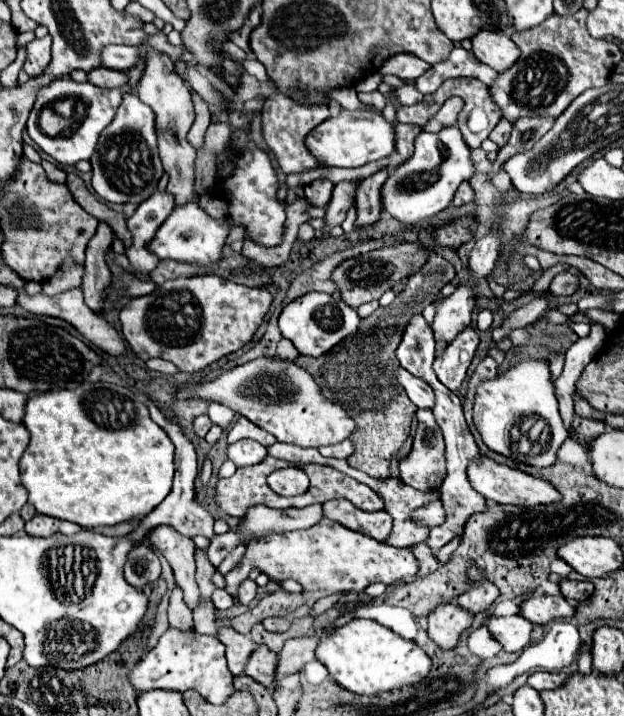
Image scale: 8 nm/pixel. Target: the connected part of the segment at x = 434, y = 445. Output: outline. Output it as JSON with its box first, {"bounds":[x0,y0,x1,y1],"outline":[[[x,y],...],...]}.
{"bounds":[400,409,446,489],"outline":[[[430,409],[416,411],[418,429],[414,435],[412,453],[400,461],[400,479],[414,489],[430,489],[444,481],[446,461],[444,461],[444,437],[432,417]]]}

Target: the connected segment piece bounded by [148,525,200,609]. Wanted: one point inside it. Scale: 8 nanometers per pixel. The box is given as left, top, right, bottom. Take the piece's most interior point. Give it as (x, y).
(179, 550)

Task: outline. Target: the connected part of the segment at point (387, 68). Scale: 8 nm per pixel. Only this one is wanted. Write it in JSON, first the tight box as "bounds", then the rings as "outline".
{"bounds":[380,53,430,81],"outline":[[[398,53],[398,55],[388,57],[384,61],[380,73],[382,75],[396,75],[396,77],[404,77],[408,81],[414,81],[426,69],[430,69],[430,65],[426,65],[426,61],[422,61],[420,57],[414,57],[412,53]]]}

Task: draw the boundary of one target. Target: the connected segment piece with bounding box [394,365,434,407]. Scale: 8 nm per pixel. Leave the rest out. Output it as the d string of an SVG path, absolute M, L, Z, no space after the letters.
M400 365L394 371L396 371L398 383L402 385L402 389L406 391L406 395L416 407L434 407L434 393L422 379L416 379L406 369L400 369Z

